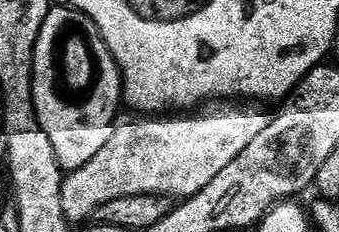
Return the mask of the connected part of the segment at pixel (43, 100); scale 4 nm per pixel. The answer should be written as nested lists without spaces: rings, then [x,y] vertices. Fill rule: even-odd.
[[[49,23],[41,25],[41,33],[37,37],[38,48],[33,57],[33,101],[39,124],[49,137],[55,159],[64,172],[76,171],[97,155],[97,149],[105,145],[109,134],[108,128],[103,128],[116,118],[115,106],[121,103],[121,83],[118,78],[104,77],[99,82],[99,91],[95,91],[95,99],[83,107],[83,111],[71,111],[71,107],[63,107],[59,99],[55,99],[55,91],[51,91],[51,43],[53,41],[53,26]]]

